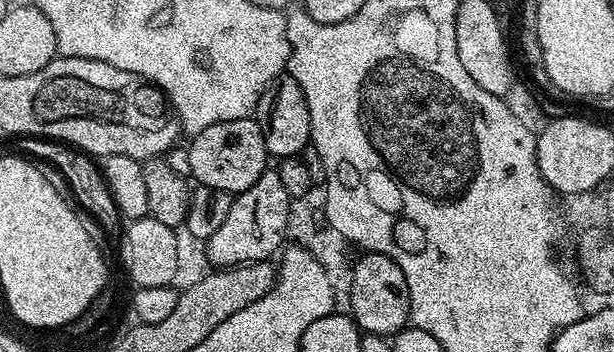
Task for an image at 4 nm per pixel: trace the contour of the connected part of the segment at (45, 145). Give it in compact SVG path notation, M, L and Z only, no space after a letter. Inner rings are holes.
M22 136L17 139L17 142L19 148L22 149L19 150L21 157L28 158L35 164L47 162L52 169L58 170L59 176L66 181L66 186L70 189L71 195L69 194L69 197L73 199L77 209L91 223L94 221L106 234L114 234L114 236L121 235L124 229L124 219L120 211L116 208L116 200L108 188L106 177L102 174L101 165L91 155L86 154L76 146L71 146L61 140L52 138Z

